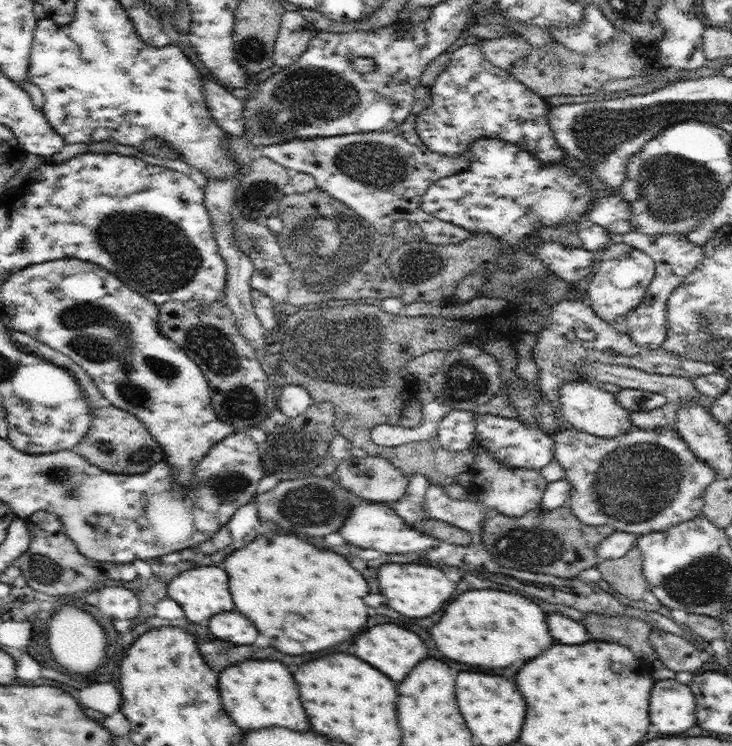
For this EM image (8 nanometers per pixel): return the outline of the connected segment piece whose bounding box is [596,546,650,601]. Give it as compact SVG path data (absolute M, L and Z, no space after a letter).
M634 546L624 556L601 560L596 567L601 572L603 579L618 594L622 594L630 600L642 601L644 592L650 589L649 583L642 574L642 563L641 550Z

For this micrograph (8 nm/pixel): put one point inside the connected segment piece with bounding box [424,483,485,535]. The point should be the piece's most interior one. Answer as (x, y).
(463, 514)

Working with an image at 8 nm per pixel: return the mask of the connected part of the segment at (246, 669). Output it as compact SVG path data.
M246 660L228 666L220 674L220 696L224 710L242 730L260 730L270 726L286 726L290 730L310 730L310 720L298 696L298 684L282 662Z

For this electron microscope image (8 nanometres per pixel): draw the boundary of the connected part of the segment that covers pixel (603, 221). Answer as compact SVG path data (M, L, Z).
M620 194L602 196L595 200L594 206L585 214L588 220L602 226L609 233L620 237L634 231L631 217L631 206Z

